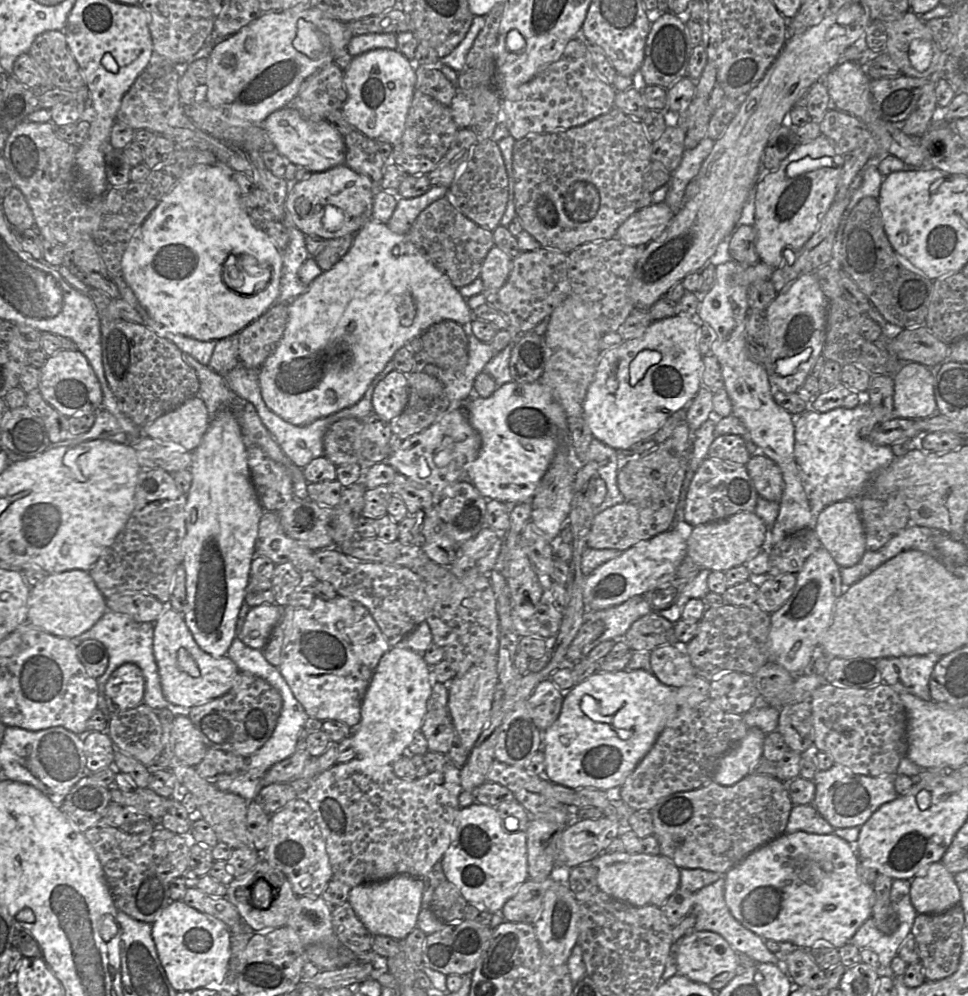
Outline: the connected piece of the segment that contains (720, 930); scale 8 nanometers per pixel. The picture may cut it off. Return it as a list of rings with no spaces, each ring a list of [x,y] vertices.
[[[721,878],[693,893],[692,913],[696,917],[693,931],[711,931],[722,936],[737,952],[753,958],[758,963],[780,965],[776,954],[770,952],[764,944],[765,939],[740,924],[730,913],[724,898],[725,880]]]

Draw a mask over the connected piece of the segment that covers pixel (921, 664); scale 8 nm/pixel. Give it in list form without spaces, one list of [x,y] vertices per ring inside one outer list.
[[[936,654],[886,657],[877,659],[882,682],[897,693],[910,693],[931,700],[929,680],[942,656]]]

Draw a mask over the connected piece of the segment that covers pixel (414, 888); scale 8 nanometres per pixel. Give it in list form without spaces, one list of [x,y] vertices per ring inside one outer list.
[[[394,875],[382,881],[352,887],[349,891],[348,902],[373,936],[382,935],[404,941],[417,927],[418,915],[422,909],[423,891],[424,882],[421,877]]]

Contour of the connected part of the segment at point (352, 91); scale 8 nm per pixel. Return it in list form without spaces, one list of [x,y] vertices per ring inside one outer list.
[[[369,50],[353,57],[344,70],[343,81],[347,99],[341,111],[349,124],[375,141],[399,144],[416,90],[414,63],[398,50]]]

